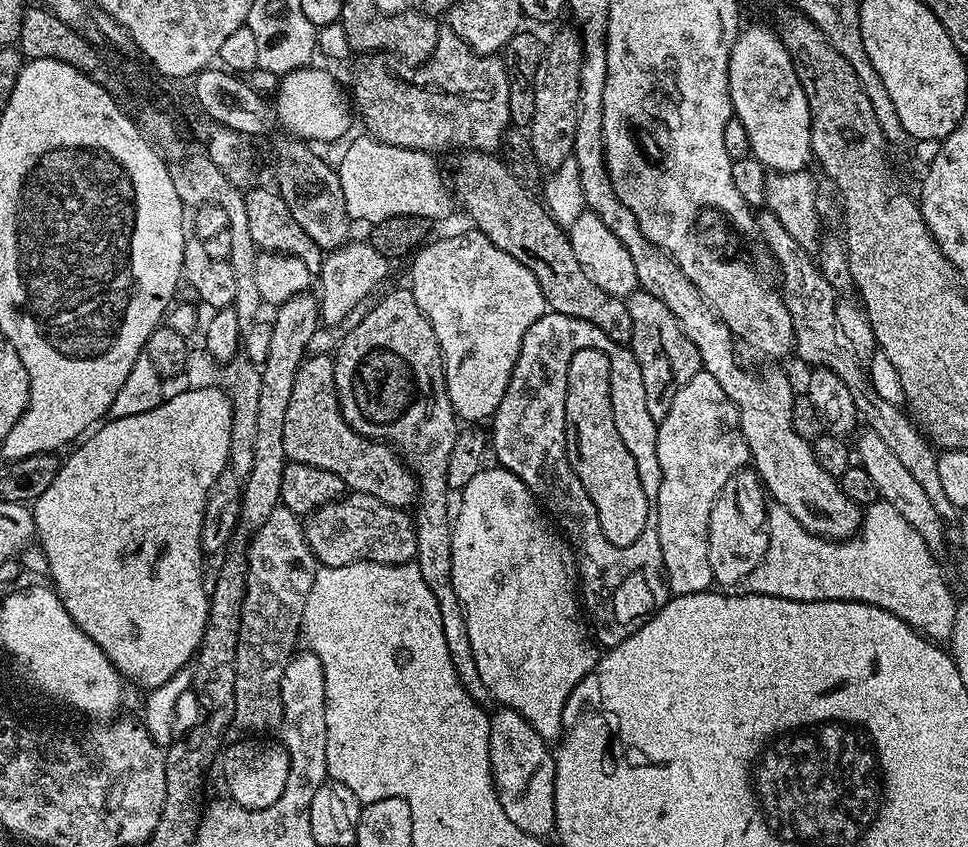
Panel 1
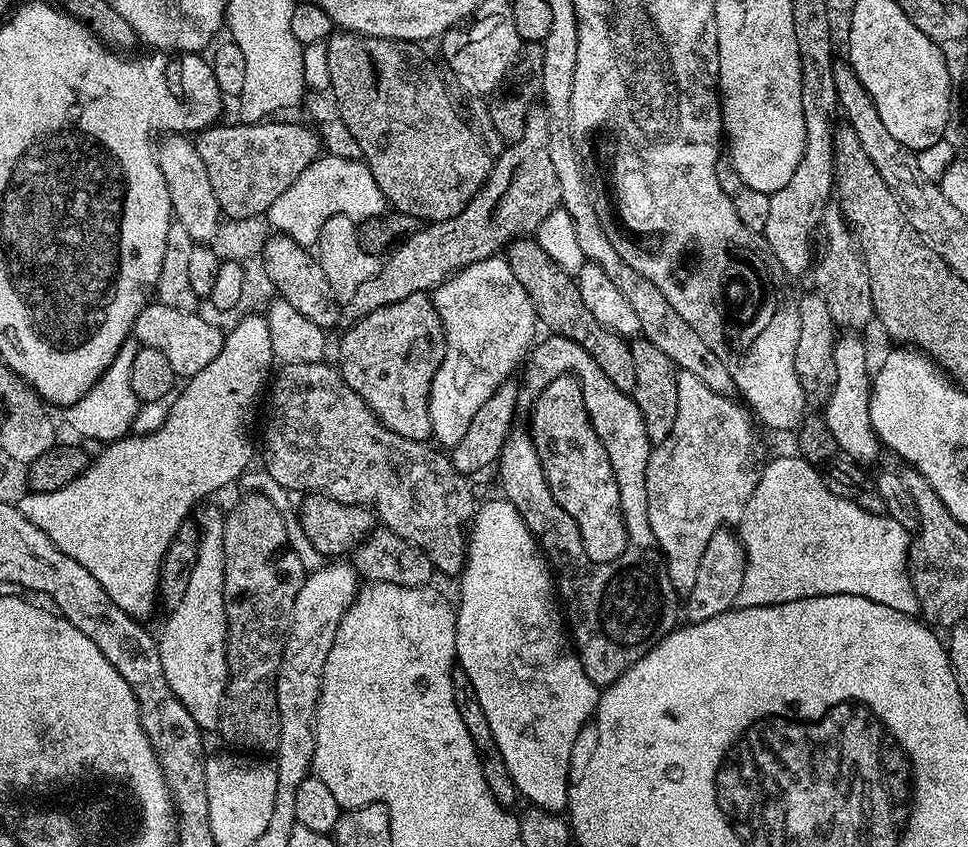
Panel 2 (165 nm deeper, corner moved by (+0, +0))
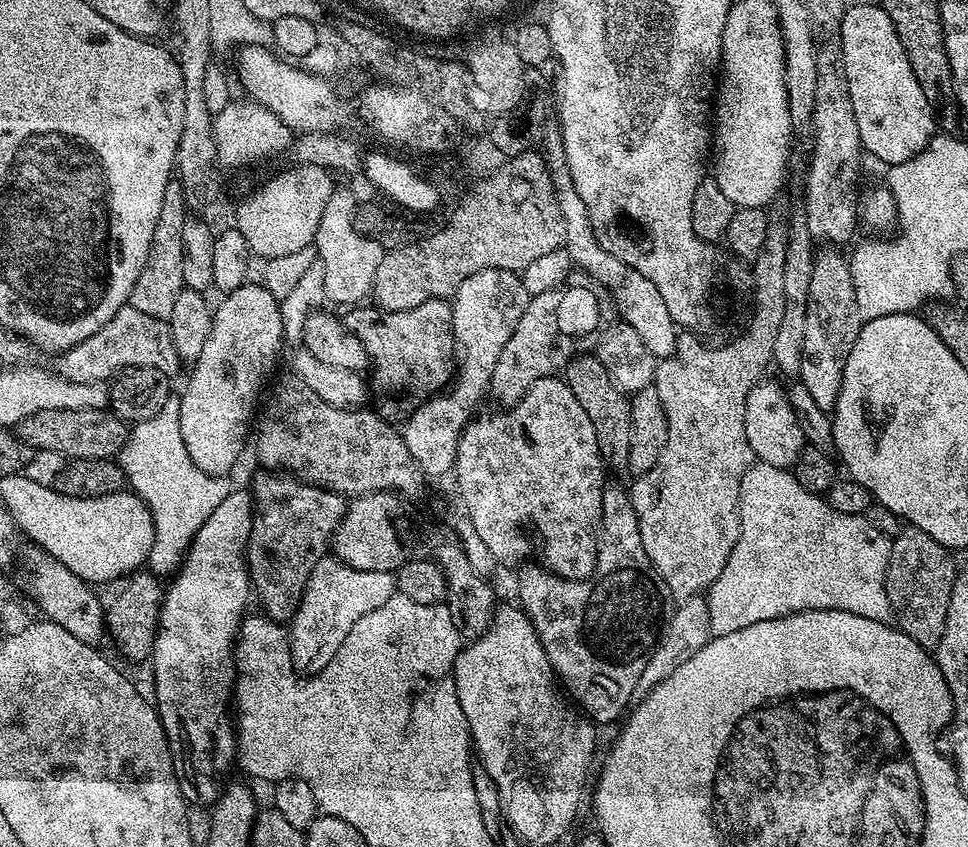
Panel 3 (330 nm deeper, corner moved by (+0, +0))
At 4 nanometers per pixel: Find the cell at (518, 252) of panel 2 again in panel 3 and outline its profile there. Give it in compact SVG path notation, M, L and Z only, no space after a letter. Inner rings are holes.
M599 355L579 356L569 360L568 365L564 367L563 379L570 386L574 398L578 398L582 410L586 410L590 422L594 422L594 430L598 438L598 450L605 465L609 469L623 469L628 462L630 434L632 433L632 423L630 422L632 405L629 397L621 392L620 388L610 378L610 374Z

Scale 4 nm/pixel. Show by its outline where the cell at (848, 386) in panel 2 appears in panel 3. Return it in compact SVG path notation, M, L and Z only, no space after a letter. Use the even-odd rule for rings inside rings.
M828 246L825 252L817 251L812 262L810 274L810 294L806 304L806 326L802 334L802 366L799 383L810 390L810 398L831 413L836 406L838 390L842 386L842 370L846 358L858 338L862 323L858 306L854 302L854 282L850 278L848 261L843 251Z

